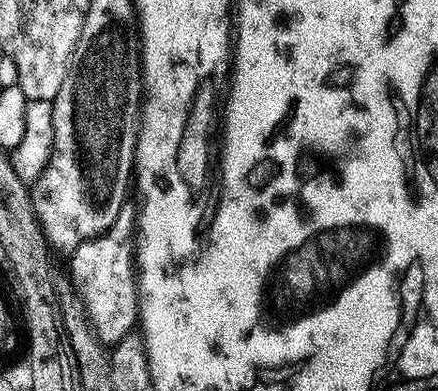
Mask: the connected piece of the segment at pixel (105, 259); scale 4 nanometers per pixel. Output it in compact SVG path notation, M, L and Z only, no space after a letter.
M124 222L115 223L103 235L83 241L71 254L71 260L73 260L73 284L81 295L79 304L91 329L103 345L118 344L124 336L134 331L139 320L139 293L135 281L135 252L131 247L130 225L128 228Z

